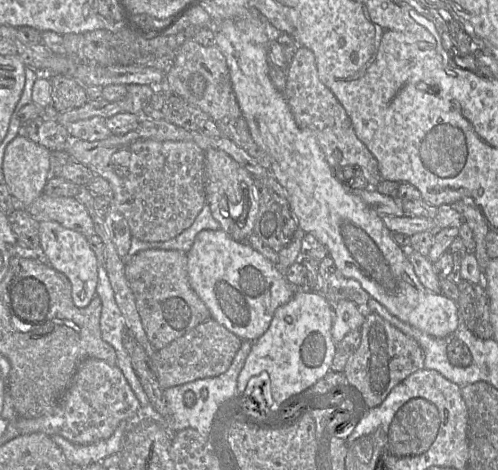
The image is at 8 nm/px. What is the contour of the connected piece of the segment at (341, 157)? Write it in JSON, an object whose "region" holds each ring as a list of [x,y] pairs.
{"region":[[[301,45],[287,67],[287,81],[284,97],[297,125],[311,131],[325,156],[327,163],[334,168],[349,165],[359,166],[371,188],[376,188],[382,180],[376,158],[359,140],[351,120],[335,95],[319,79],[314,53]]]}

